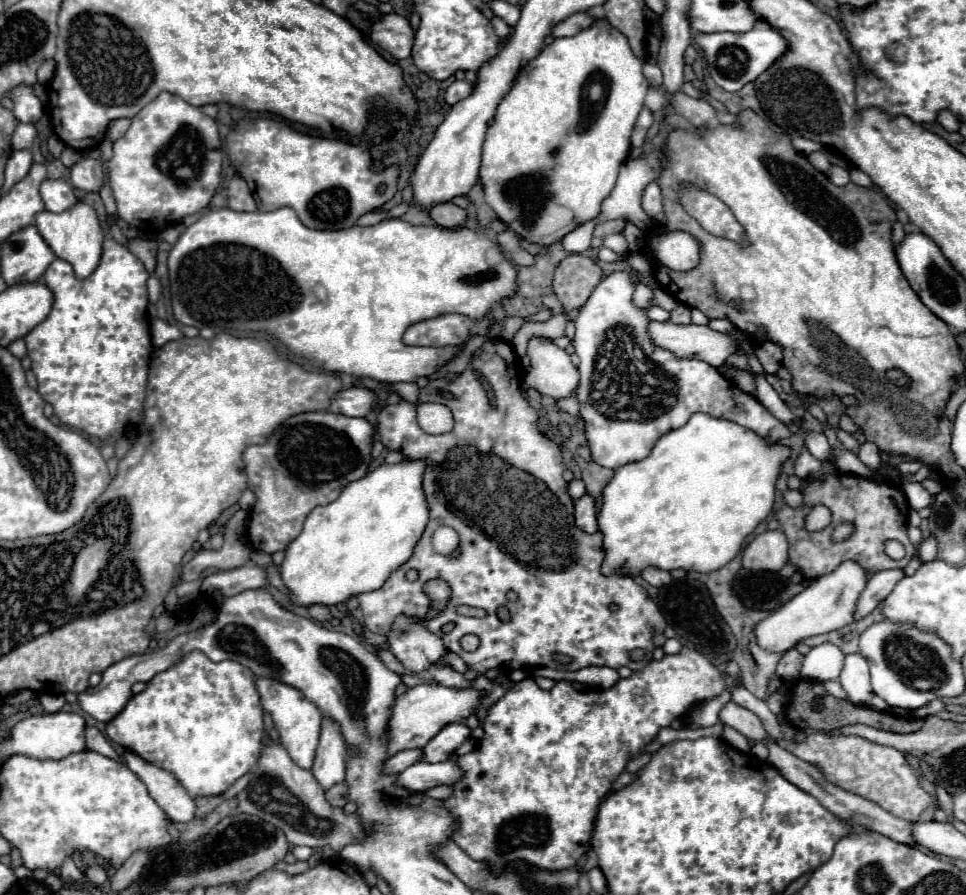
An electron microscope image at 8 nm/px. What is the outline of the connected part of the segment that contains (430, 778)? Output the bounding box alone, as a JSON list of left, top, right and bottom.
[397,760,463,792]

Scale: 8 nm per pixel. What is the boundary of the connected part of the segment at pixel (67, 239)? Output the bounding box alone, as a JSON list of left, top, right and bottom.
[35,202,105,278]

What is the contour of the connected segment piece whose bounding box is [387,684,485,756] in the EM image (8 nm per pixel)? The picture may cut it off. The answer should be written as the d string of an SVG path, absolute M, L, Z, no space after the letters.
M417 684L409 686L401 696L397 696L397 704L393 708L391 720L389 720L389 754L397 754L405 748L423 748L433 736L439 734L439 730L451 722L459 722L469 718L477 712L481 698L485 692L475 690L471 686L467 688L449 688L441 684Z

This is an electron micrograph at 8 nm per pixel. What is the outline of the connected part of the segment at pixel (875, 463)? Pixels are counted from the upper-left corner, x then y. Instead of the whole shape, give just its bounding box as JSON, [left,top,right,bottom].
[859,442,881,470]

